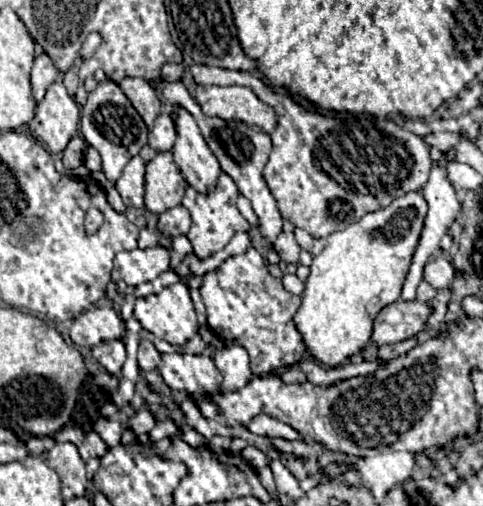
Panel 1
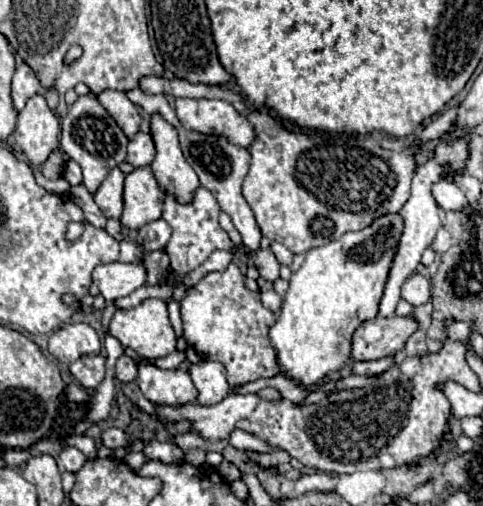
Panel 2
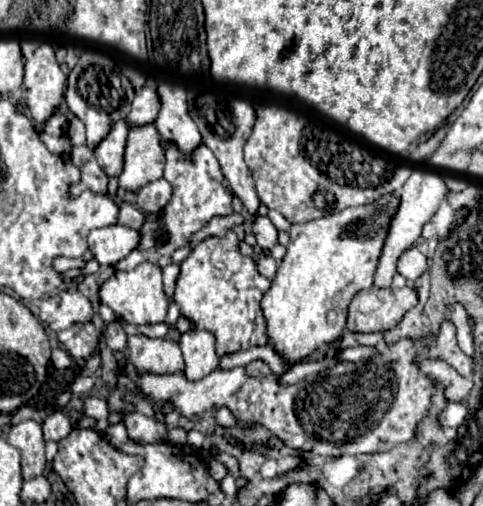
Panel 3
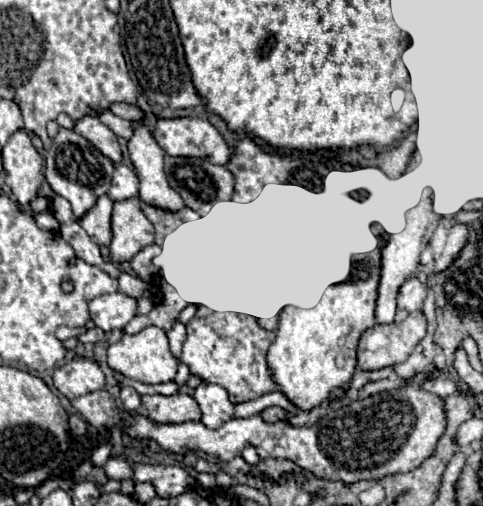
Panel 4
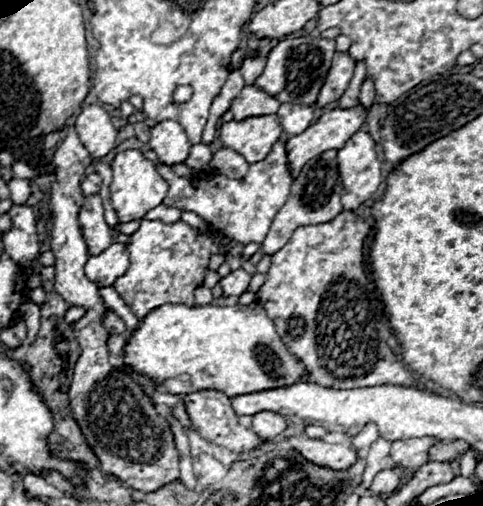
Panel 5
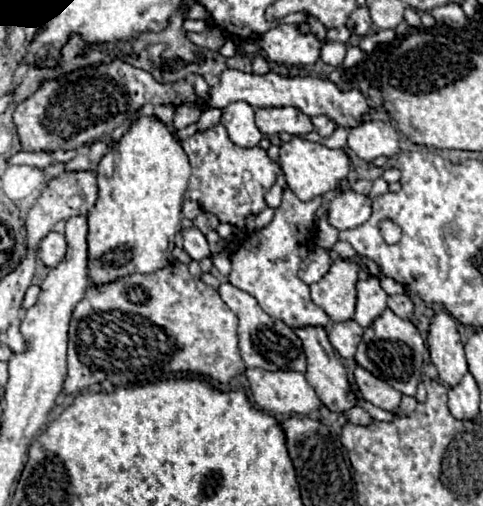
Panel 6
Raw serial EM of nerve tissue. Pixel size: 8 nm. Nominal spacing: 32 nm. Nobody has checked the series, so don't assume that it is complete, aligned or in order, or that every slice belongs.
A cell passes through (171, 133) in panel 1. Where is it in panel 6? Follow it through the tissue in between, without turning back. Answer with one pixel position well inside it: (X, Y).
(343, 336)

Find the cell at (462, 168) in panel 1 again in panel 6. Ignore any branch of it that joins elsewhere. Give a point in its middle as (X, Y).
(13, 344)

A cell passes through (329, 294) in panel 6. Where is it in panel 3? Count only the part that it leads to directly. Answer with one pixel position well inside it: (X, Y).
(143, 161)

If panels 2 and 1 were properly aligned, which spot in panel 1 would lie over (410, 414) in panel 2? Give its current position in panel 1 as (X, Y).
(432, 397)

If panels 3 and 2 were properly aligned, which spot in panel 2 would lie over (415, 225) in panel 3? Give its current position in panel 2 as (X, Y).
(416, 250)

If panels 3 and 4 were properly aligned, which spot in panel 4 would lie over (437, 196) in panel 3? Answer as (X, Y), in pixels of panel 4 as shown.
(429, 223)

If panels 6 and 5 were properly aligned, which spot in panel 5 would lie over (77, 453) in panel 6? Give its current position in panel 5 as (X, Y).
(463, 354)

